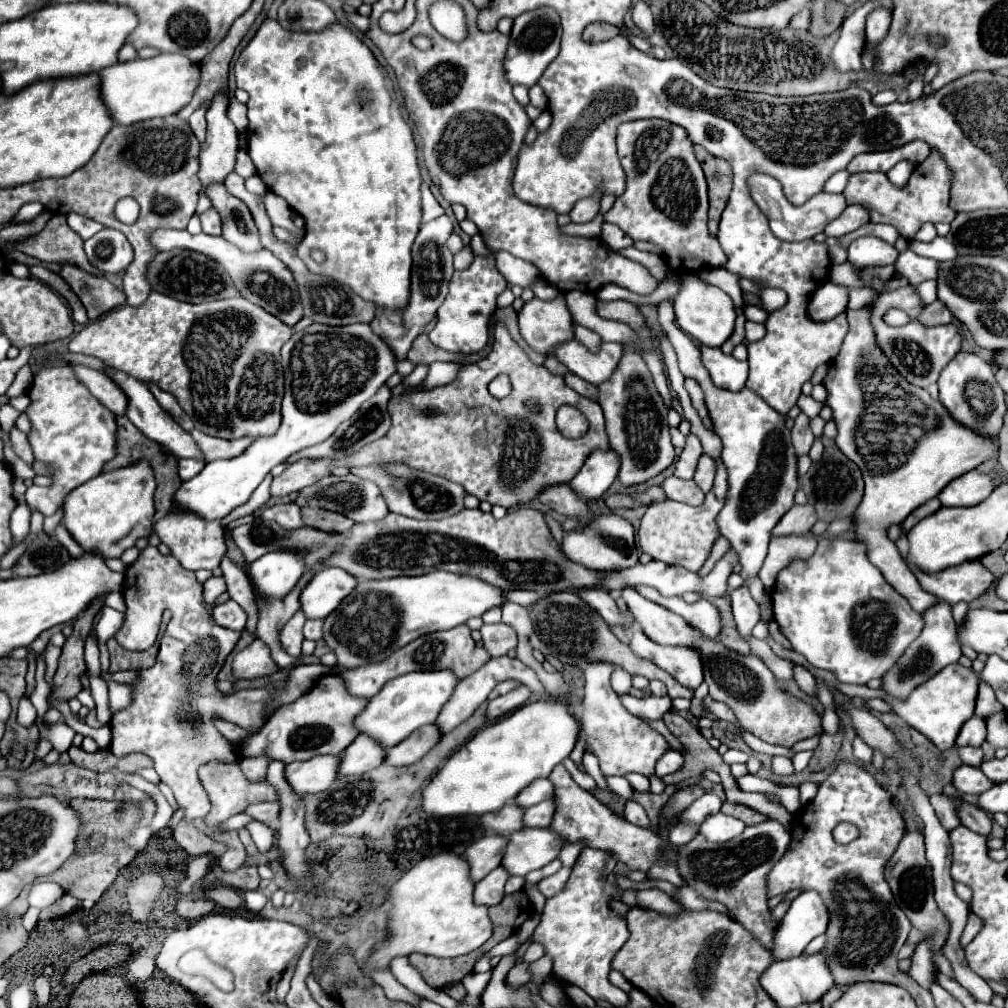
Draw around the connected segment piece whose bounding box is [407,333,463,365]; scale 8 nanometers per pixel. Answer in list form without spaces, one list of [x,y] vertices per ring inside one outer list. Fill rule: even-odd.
[[[421,333],[421,335],[413,341],[413,347],[409,349],[409,353],[407,353],[407,361],[415,363],[415,365],[419,365],[419,363],[423,363],[423,365],[431,365],[431,363],[435,363],[435,361],[463,363],[463,355],[461,355],[461,353],[447,353],[447,351],[435,347],[435,345],[429,341],[427,333]]]

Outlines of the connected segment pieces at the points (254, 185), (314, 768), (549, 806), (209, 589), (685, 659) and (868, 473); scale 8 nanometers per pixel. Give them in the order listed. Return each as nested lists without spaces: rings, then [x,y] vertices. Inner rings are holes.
[[[257,175],[245,179],[245,185],[247,185],[247,191],[251,191],[251,193],[255,193],[255,195],[265,195],[265,193],[267,193],[265,183],[263,183]]]
[[[319,755],[307,761],[289,763],[287,781],[297,795],[325,791],[339,777],[339,757],[343,755]]]
[[[555,799],[541,801],[539,805],[531,805],[525,809],[525,827],[549,827],[555,815]]]
[[[209,577],[209,579],[203,583],[203,587],[205,587],[205,591],[203,591],[203,593],[205,593],[205,601],[207,601],[209,605],[213,605],[215,599],[217,599],[221,593],[227,591],[223,577]]]
[[[639,629],[631,637],[631,649],[637,651],[637,655],[653,661],[673,677],[677,677],[679,683],[687,685],[689,689],[697,689],[703,683],[703,665],[697,651],[683,649],[683,647],[667,647],[657,645],[651,639],[647,639]]]
[[[871,303],[857,311],[847,309],[849,333],[839,355],[829,363],[823,387],[827,389],[827,405],[833,409],[833,421],[837,423],[835,443],[843,455],[859,465],[865,479],[863,501],[853,513],[853,531],[857,539],[867,545],[867,555],[873,565],[877,565],[895,591],[923,615],[931,605],[937,605],[939,599],[921,589],[885,529],[901,523],[911,511],[937,497],[949,481],[995,457],[999,443],[995,437],[983,437],[983,433],[959,425],[925,389],[907,383],[895,371],[875,341],[871,309]]]

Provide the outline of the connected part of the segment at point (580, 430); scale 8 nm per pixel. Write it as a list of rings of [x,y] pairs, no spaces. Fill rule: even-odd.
[[[561,405],[557,409],[557,427],[565,437],[579,439],[589,429],[589,421],[585,419],[585,415],[579,409],[575,409],[571,405]]]

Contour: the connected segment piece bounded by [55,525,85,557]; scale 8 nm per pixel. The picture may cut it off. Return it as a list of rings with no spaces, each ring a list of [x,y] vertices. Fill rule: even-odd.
[[[57,525],[55,527],[55,537],[59,539],[59,543],[71,553],[71,557],[81,557],[85,551],[79,547],[79,543],[71,537],[71,533],[63,527],[63,525]]]

